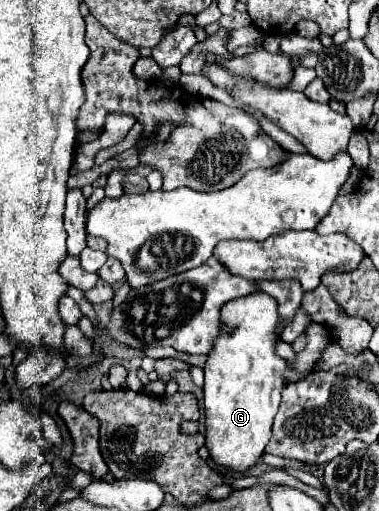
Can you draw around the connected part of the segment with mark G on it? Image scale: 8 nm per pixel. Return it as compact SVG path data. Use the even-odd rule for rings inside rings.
M262 292L234 298L220 310L218 336L204 366L206 446L216 464L228 470L246 472L264 454L270 440L270 428L280 406L286 386L284 372L288 368L288 360L276 354L280 342L278 324L276 300Z

